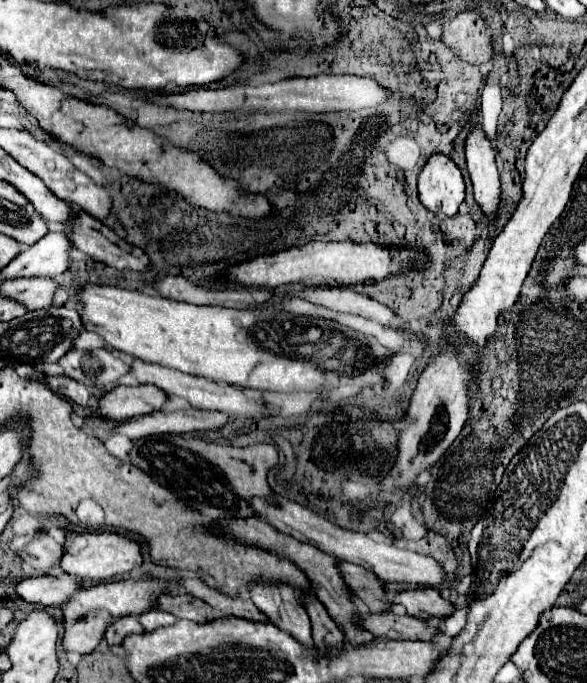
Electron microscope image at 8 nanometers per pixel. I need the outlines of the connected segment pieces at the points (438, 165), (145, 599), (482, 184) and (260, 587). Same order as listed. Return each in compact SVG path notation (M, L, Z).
M435 153L419 173L419 201L437 215L455 215L465 199L465 183L451 157Z
M125 579L125 581L109 581L109 583L99 583L87 589L79 589L71 601L59 605L63 613L63 639L61 645L65 651L75 651L75 653L91 653L97 643L101 641L105 627L111 623L113 617L127 615L127 613L143 613L147 609L155 607L157 595L163 593L163 583L151 581L151 579Z
M475 123L471 127L471 133L465 139L465 159L467 159L469 177L475 189L475 201L489 217L497 215L497 205L501 197L495 153L497 151L491 139L485 135L483 127Z
M253 583L249 587L249 597L259 611L265 613L269 623L277 625L281 631L287 631L301 645L309 649L315 647L305 607L299 605L297 595L289 585Z

